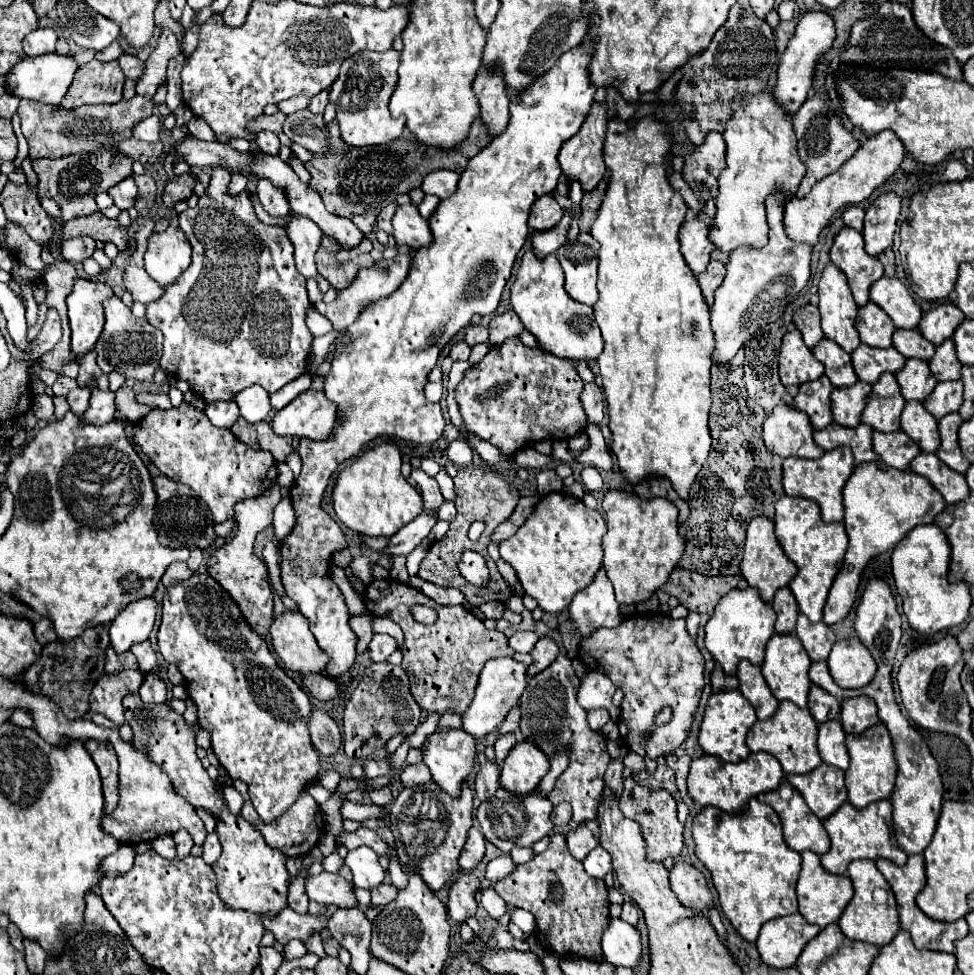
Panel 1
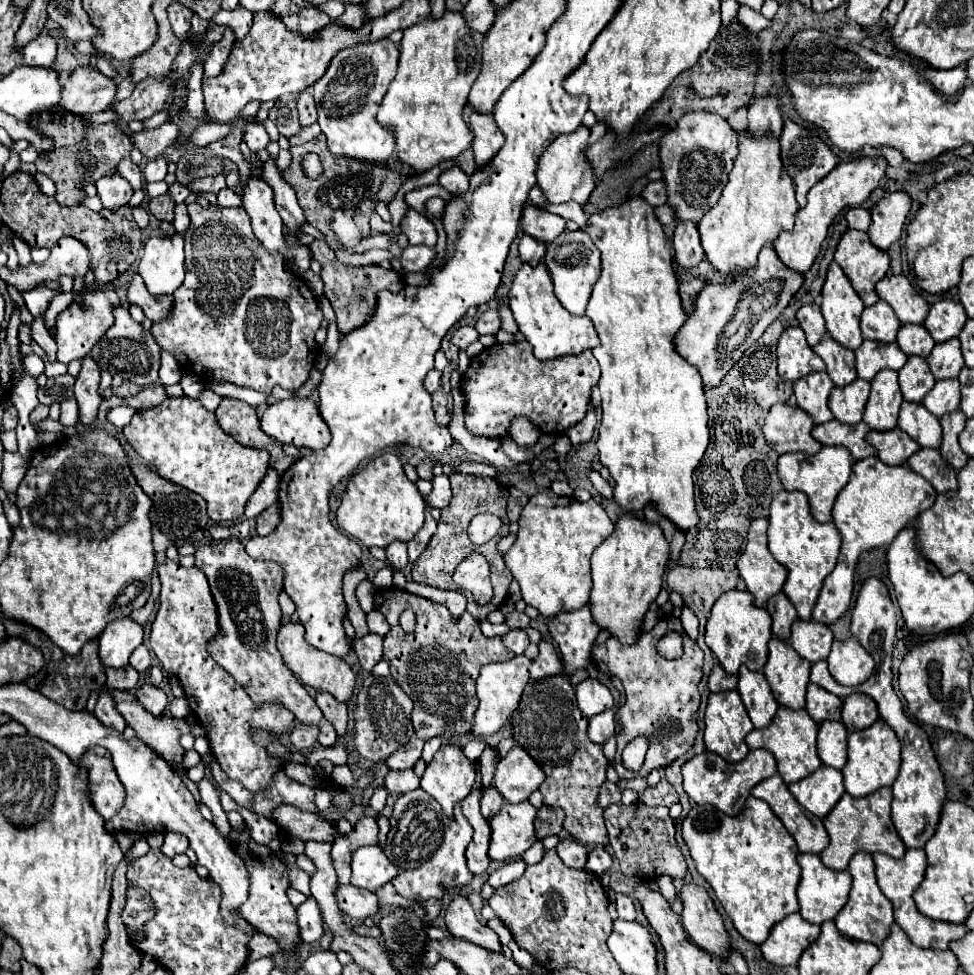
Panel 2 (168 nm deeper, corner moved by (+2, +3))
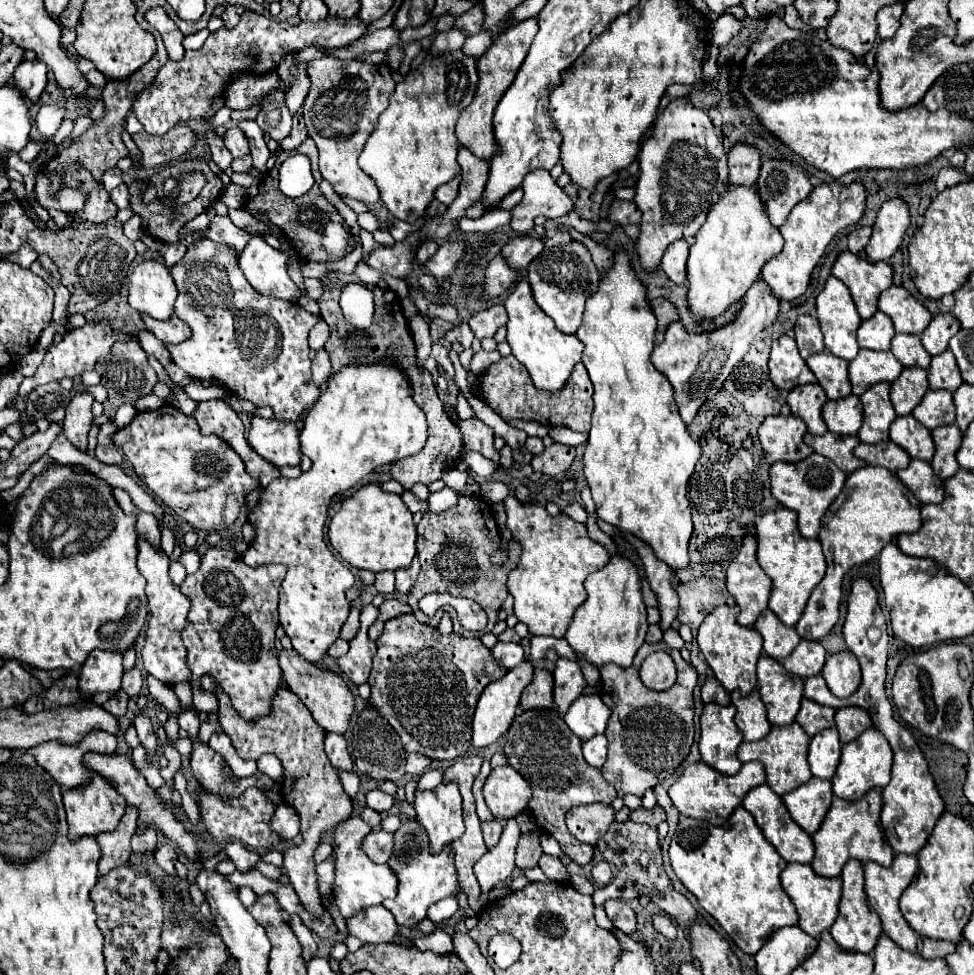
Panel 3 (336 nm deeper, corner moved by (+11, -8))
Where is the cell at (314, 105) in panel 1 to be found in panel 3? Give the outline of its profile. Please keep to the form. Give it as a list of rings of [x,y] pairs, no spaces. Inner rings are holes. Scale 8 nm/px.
[[[297,115],[297,117],[293,117],[293,131],[291,131],[291,135],[289,135],[287,139],[279,141],[279,147],[281,147],[283,151],[293,151],[293,149],[297,149],[305,139],[307,139],[307,129],[305,129],[305,123],[303,123],[301,115]]]

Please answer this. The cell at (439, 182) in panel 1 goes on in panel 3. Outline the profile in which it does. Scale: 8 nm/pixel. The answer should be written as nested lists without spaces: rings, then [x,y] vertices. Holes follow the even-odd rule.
[[[453,179],[453,181],[441,185],[441,187],[435,191],[435,199],[439,199],[439,201],[445,203],[445,205],[451,205],[451,201],[457,197],[457,191],[459,191],[459,181]]]

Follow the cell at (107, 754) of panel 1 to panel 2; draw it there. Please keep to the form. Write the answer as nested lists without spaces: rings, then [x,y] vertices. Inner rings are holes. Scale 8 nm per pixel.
[[[92,746],[82,758],[80,764],[88,768],[90,778],[90,796],[96,812],[110,820],[124,804],[126,792],[122,782],[116,776],[112,756],[102,746]]]

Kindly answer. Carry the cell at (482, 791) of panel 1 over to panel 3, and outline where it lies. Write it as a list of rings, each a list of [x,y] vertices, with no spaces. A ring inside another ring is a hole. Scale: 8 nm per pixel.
[[[495,819],[491,823],[483,823],[483,837],[485,837],[485,845],[491,849],[499,843],[499,837],[501,837],[501,831],[503,831],[503,825]]]

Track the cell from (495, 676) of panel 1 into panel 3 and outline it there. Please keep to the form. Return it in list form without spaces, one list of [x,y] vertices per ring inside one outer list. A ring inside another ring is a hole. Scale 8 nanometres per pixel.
[[[523,661],[519,667],[509,669],[505,677],[489,683],[485,687],[485,691],[479,697],[475,715],[473,715],[473,747],[487,747],[487,745],[495,743],[503,733],[507,733],[507,729],[513,723],[521,693],[531,681],[533,681],[533,665],[529,661]]]

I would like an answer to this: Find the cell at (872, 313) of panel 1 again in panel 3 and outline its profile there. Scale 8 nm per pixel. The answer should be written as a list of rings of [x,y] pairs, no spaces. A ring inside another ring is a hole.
[[[877,311],[871,319],[863,321],[857,331],[859,347],[873,349],[873,351],[887,351],[891,347],[891,339],[895,335],[891,317]]]

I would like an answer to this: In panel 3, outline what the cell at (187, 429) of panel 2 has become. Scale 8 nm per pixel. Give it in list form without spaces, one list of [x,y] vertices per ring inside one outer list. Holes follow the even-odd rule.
[[[163,405],[155,411],[137,413],[127,427],[119,429],[113,435],[113,443],[127,455],[137,477],[151,489],[151,493],[155,493],[161,505],[185,519],[193,529],[223,531],[231,527],[245,503],[245,497],[259,485],[251,475],[247,475],[245,463],[241,461],[241,457],[237,457],[233,447],[229,447],[229,443],[225,443],[217,435],[201,435],[197,421],[183,415],[173,405]]]

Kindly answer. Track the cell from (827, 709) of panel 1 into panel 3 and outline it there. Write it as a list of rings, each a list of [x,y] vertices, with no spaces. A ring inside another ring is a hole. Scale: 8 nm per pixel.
[[[803,699],[801,701],[801,709],[797,713],[797,723],[805,729],[807,735],[815,735],[823,729],[829,729],[835,725],[835,709],[831,707],[825,707],[825,705],[819,705],[811,699]]]

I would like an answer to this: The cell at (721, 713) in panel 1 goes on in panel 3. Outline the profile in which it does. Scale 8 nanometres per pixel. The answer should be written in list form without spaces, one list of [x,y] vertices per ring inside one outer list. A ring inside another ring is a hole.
[[[707,703],[701,715],[701,757],[707,765],[725,775],[733,775],[741,769],[741,761],[737,759],[737,747],[741,745],[743,735],[737,729],[733,717],[733,705],[723,707],[717,703]]]

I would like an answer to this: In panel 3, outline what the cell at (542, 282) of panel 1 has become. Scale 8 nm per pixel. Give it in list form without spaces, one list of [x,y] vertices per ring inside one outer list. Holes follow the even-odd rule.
[[[527,281],[517,283],[515,291],[505,301],[505,309],[509,313],[507,343],[513,357],[527,369],[533,385],[551,393],[563,389],[569,375],[573,373],[575,363],[581,361],[583,343],[575,335],[561,335],[557,327],[553,327],[553,321],[537,307]]]

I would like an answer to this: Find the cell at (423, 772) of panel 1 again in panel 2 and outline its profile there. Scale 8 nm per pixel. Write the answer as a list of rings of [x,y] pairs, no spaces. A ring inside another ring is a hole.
[[[412,768],[408,770],[390,770],[386,780],[384,780],[384,788],[390,792],[390,794],[404,794],[404,792],[410,792],[410,790],[416,790],[420,786],[420,776],[416,776],[416,772]]]

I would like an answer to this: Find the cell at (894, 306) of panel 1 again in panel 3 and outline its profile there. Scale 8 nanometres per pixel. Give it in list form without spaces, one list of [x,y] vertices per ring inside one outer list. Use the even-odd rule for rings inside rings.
[[[889,287],[879,297],[879,309],[893,319],[897,333],[921,335],[933,315],[905,287]]]

